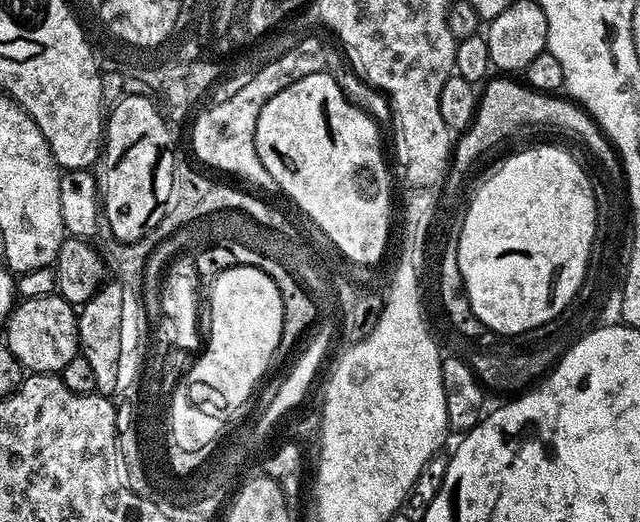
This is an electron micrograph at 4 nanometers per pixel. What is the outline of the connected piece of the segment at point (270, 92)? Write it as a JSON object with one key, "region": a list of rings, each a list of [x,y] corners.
{"region":[[[302,38],[291,50],[283,52],[279,58],[263,63],[260,73],[249,84],[223,103],[207,106],[202,115],[194,122],[190,130],[190,146],[194,154],[206,166],[214,170],[223,170],[226,174],[235,174],[262,190],[278,190],[276,180],[260,164],[260,156],[256,152],[256,120],[260,120],[260,112],[276,92],[284,92],[296,80],[304,76],[321,74],[327,69],[326,46],[318,38]]]}

